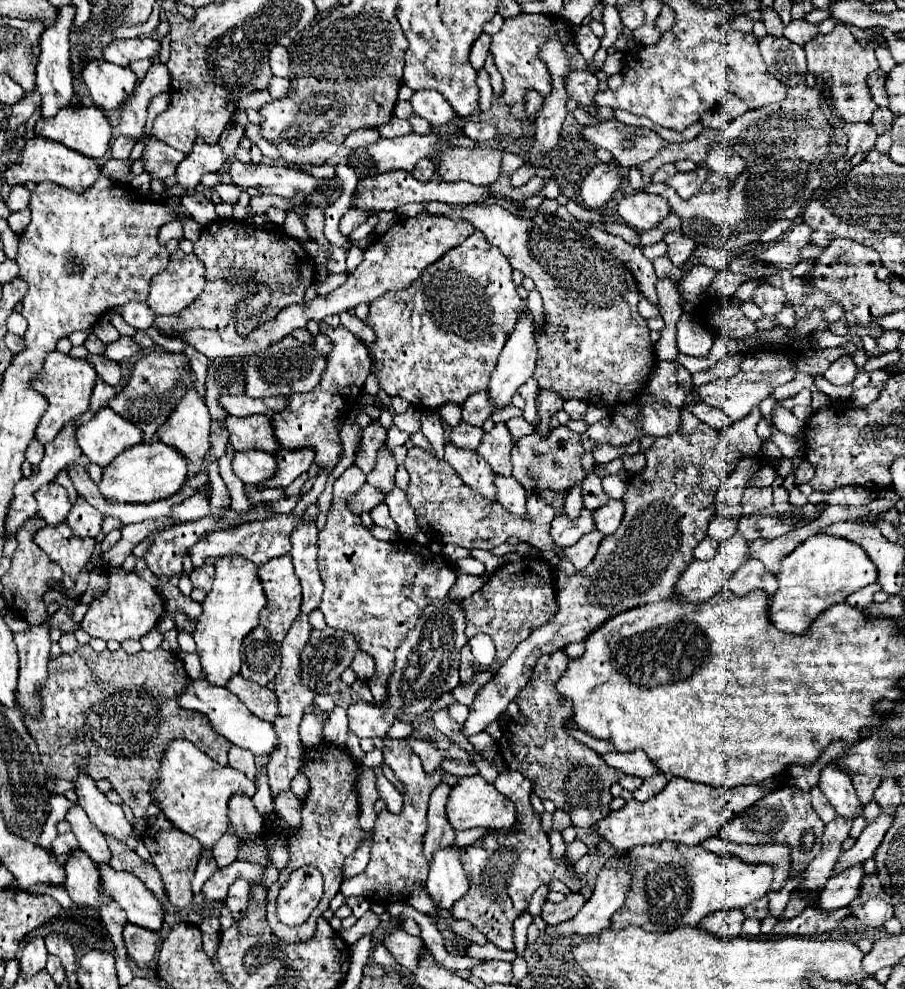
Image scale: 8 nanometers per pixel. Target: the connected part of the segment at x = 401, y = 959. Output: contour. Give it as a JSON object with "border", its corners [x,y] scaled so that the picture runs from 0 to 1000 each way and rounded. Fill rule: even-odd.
{"border":[[[438,937],[435,941],[431,941],[422,956],[435,966],[435,970],[449,978],[451,982],[457,982],[460,980],[460,974],[464,970],[464,962],[469,958],[466,953],[466,947],[457,947],[457,945],[451,945],[446,939]]]}

